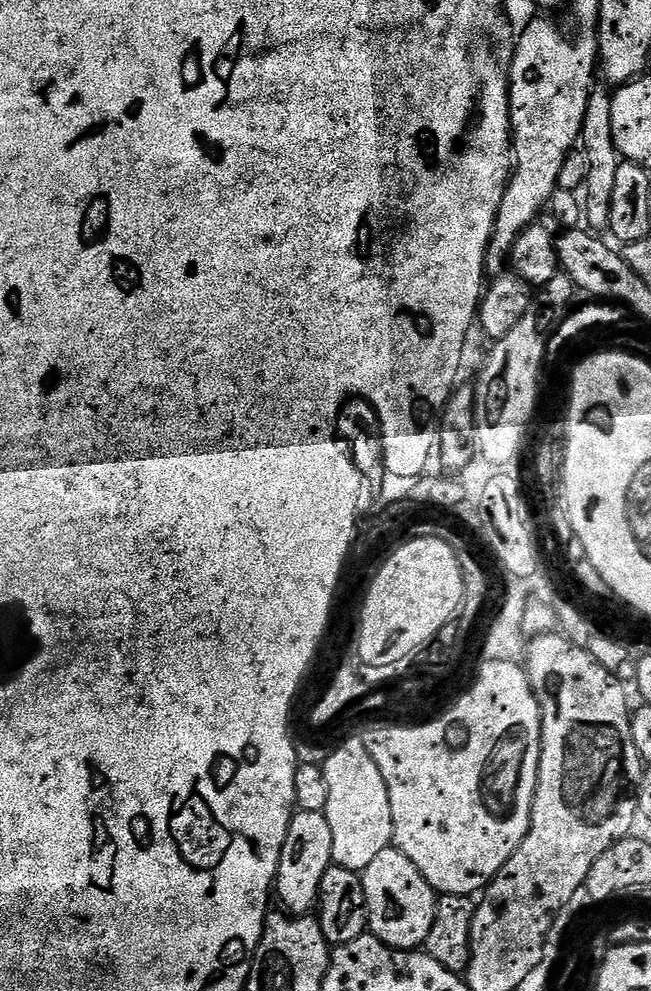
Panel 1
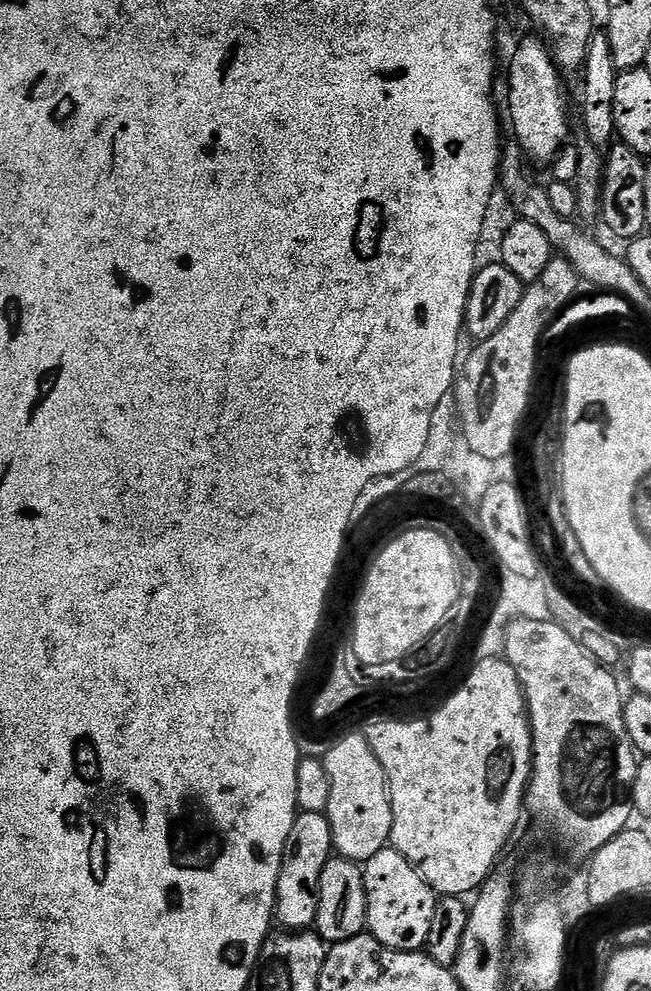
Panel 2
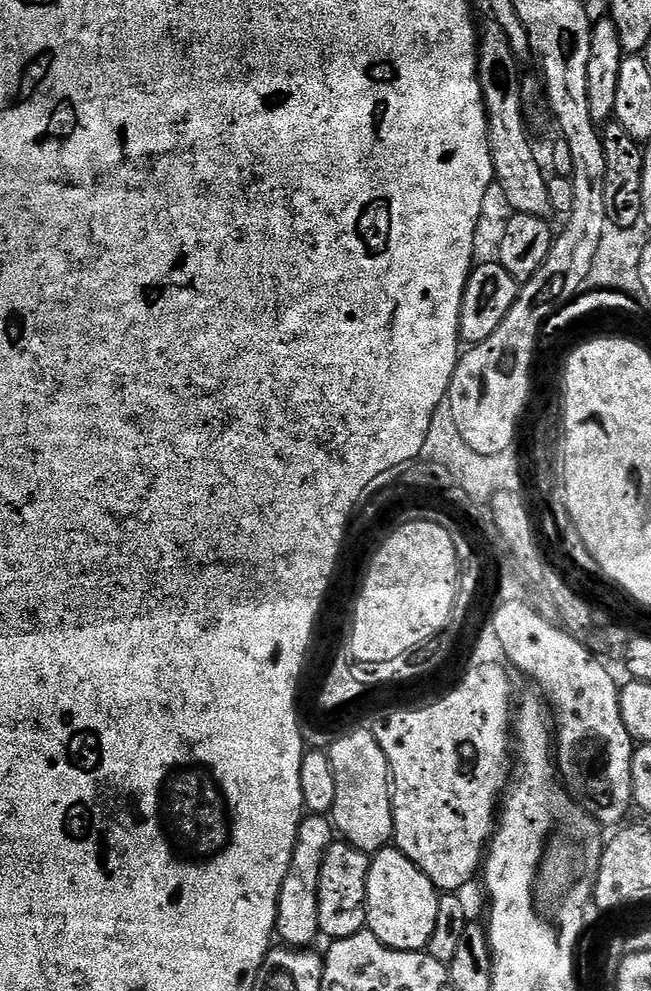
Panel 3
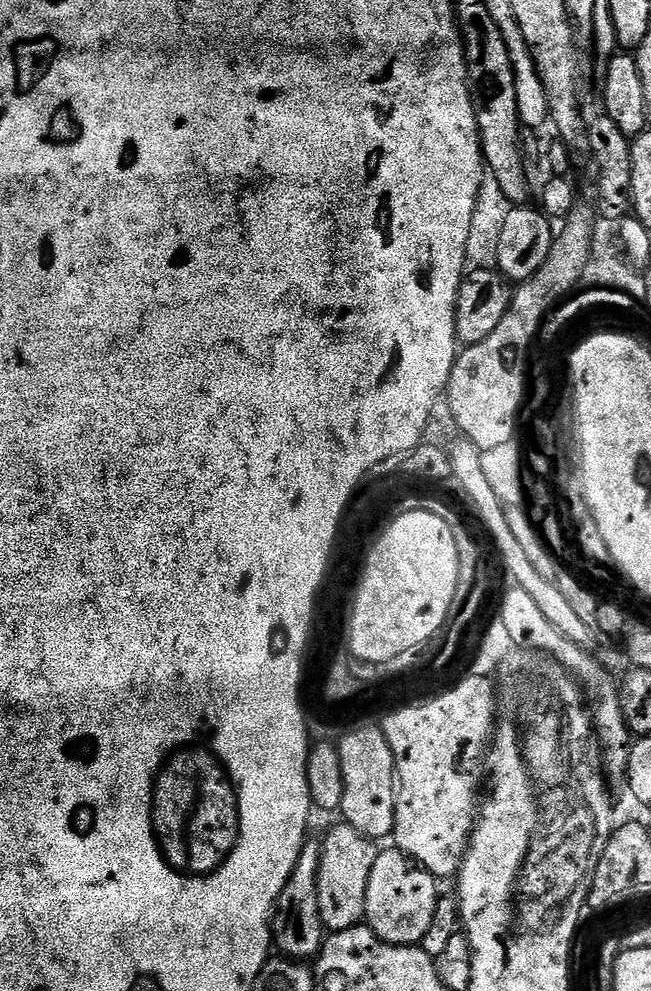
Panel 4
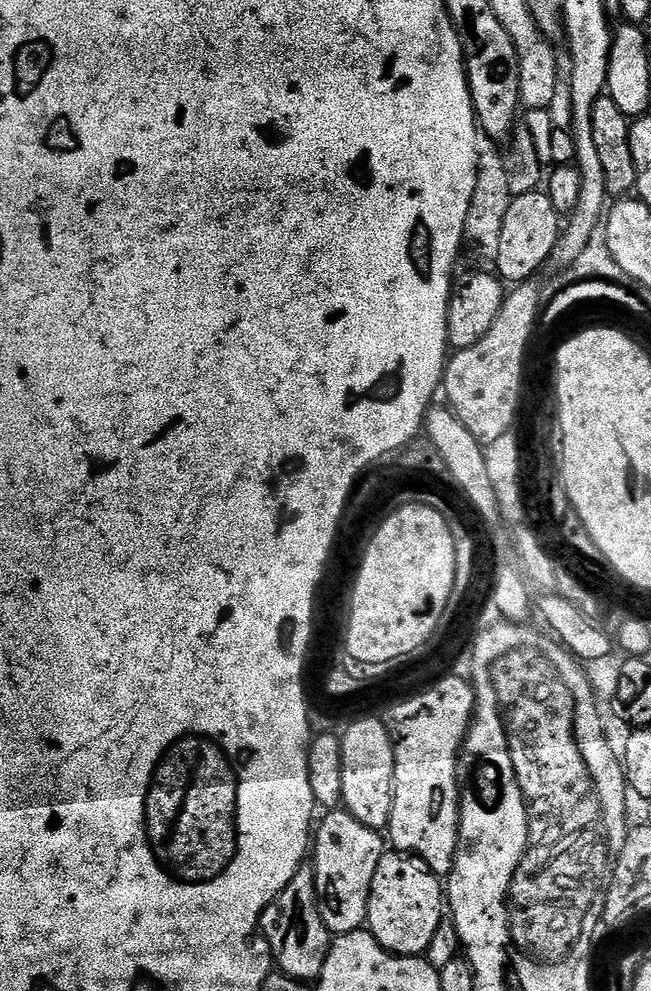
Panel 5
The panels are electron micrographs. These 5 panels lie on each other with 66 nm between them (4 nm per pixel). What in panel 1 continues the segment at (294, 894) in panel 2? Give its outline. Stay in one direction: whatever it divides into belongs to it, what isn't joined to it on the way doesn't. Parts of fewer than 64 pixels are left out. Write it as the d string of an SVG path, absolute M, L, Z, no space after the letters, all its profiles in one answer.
M293 811L290 830L286 830L286 842L282 842L282 858L278 862L276 871L275 895L280 895L280 900L285 909L293 916L303 916L311 913L317 907L320 898L322 878L326 878L326 870L333 867L332 851L334 850L334 837L330 835L330 822L326 822L323 812Z

